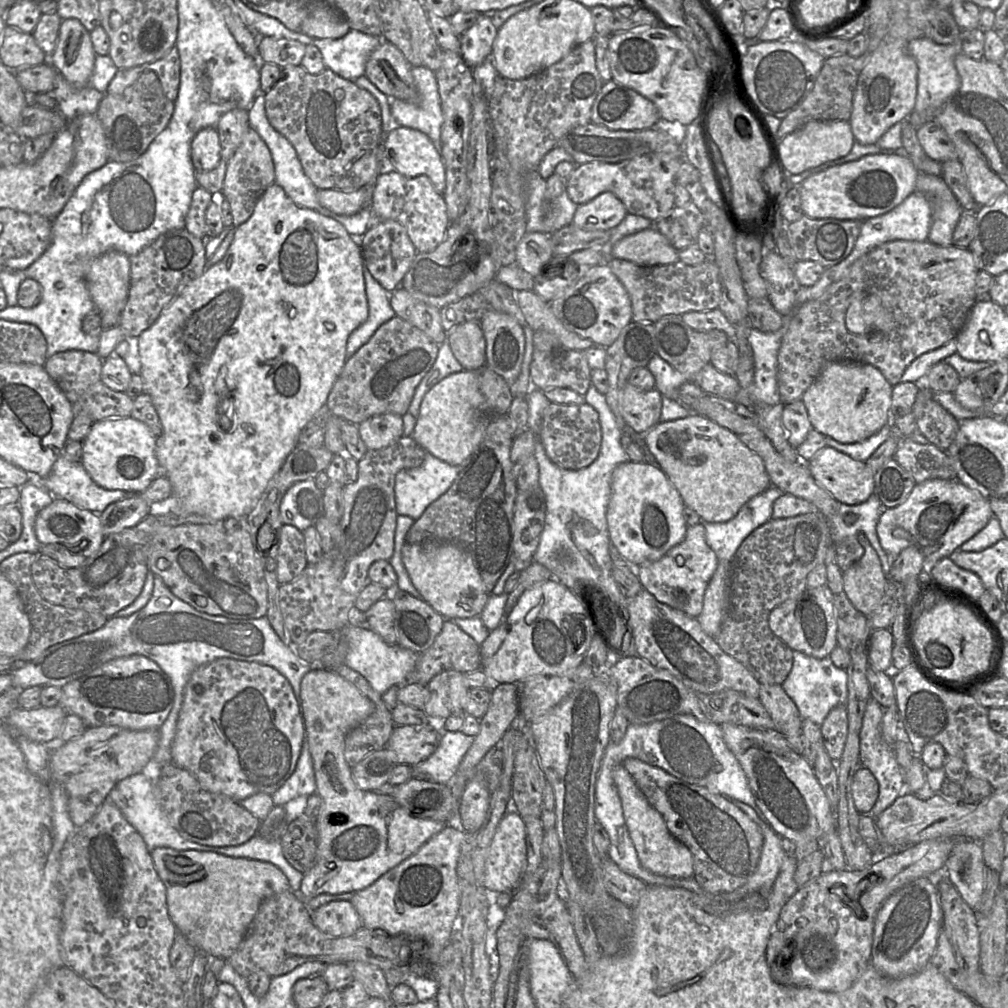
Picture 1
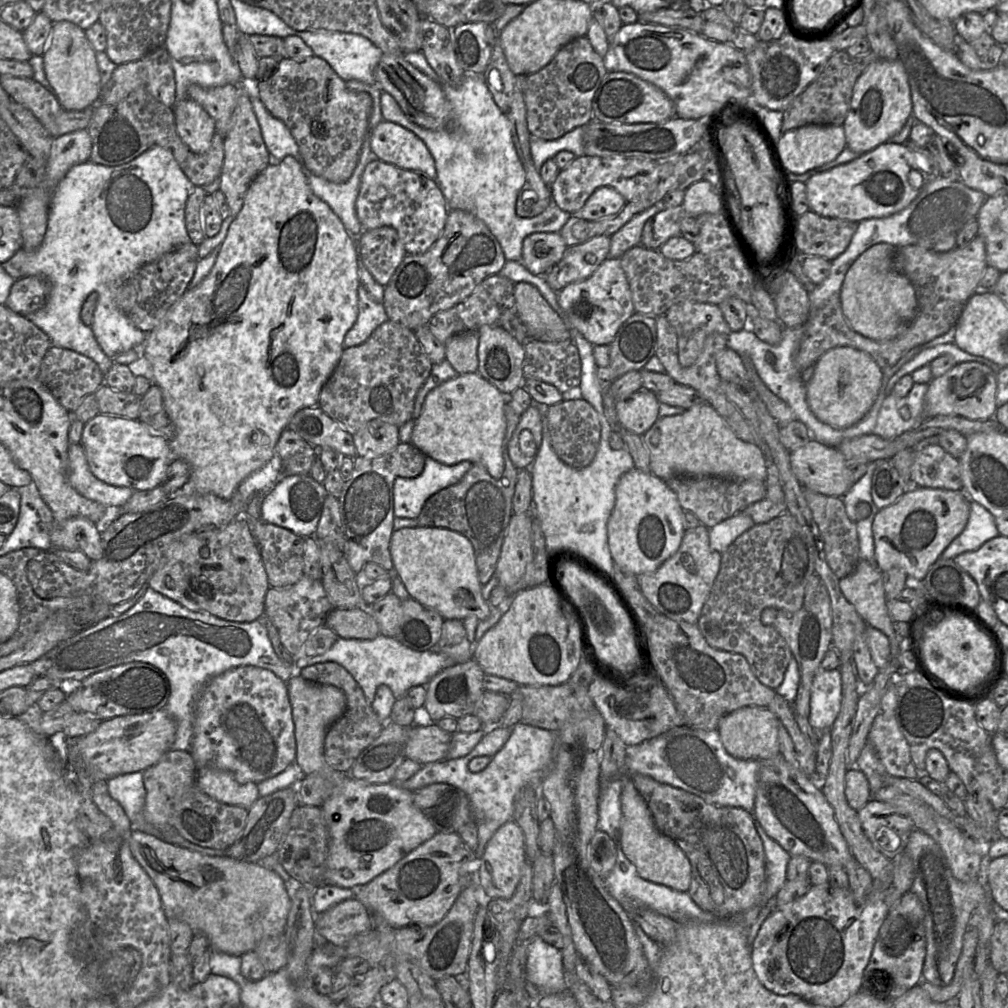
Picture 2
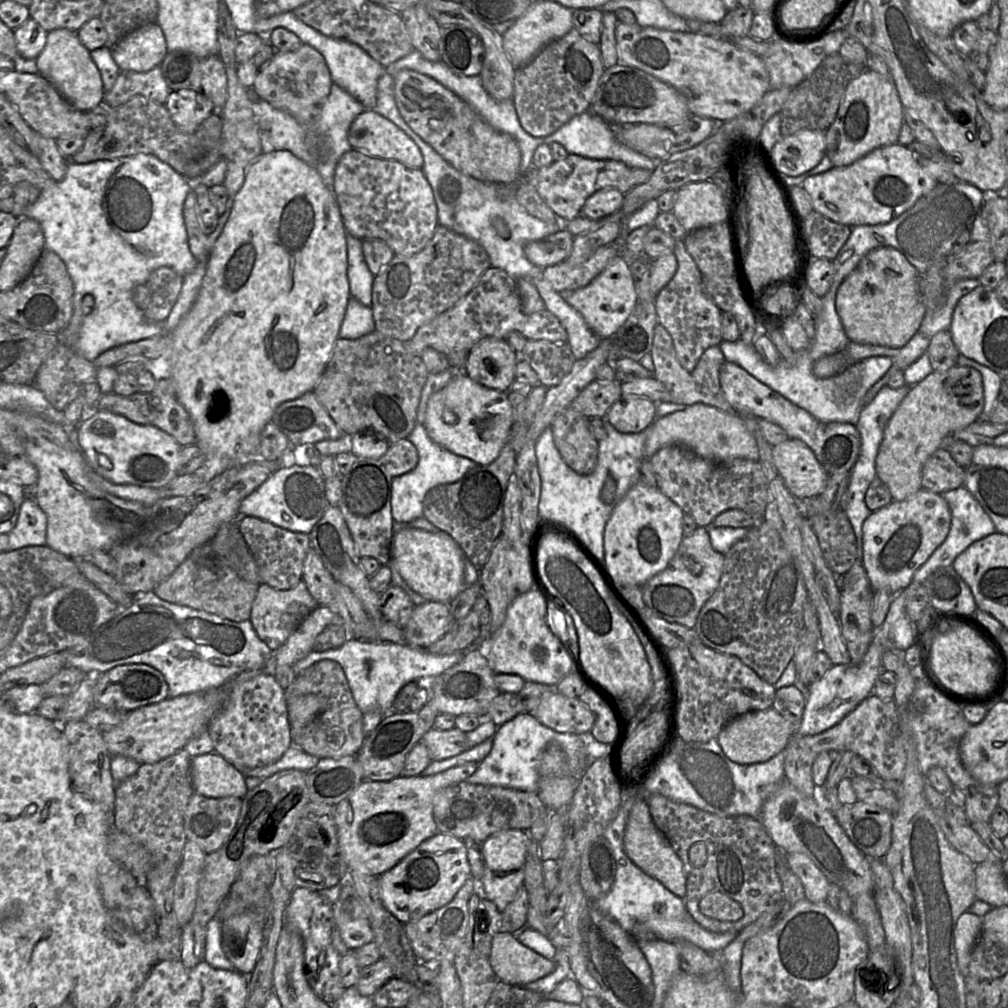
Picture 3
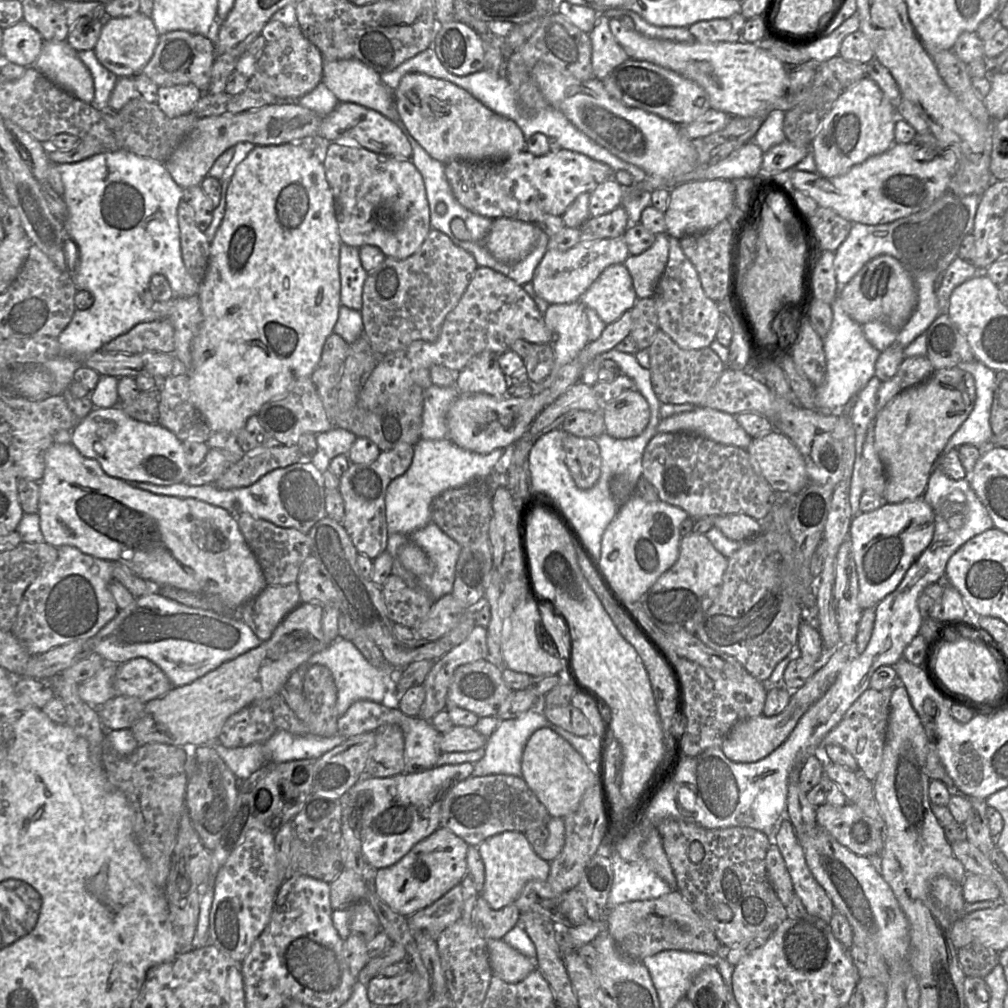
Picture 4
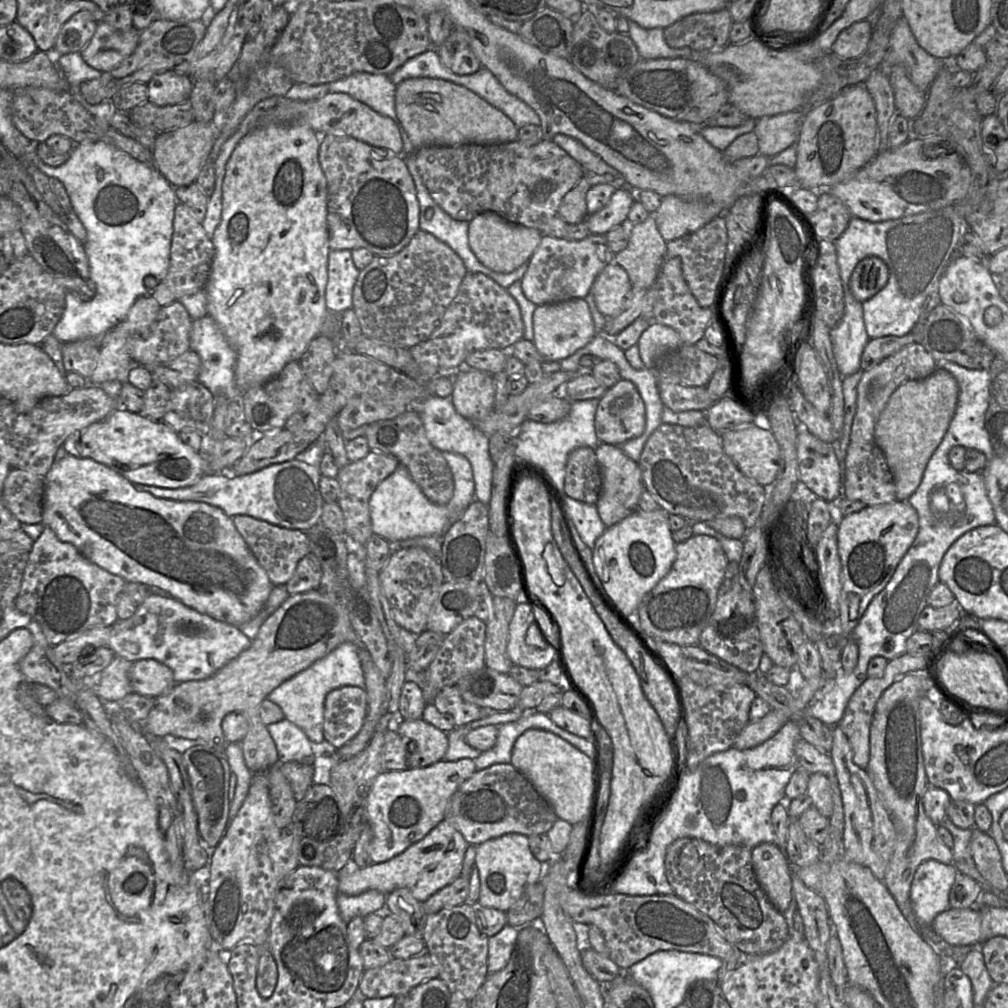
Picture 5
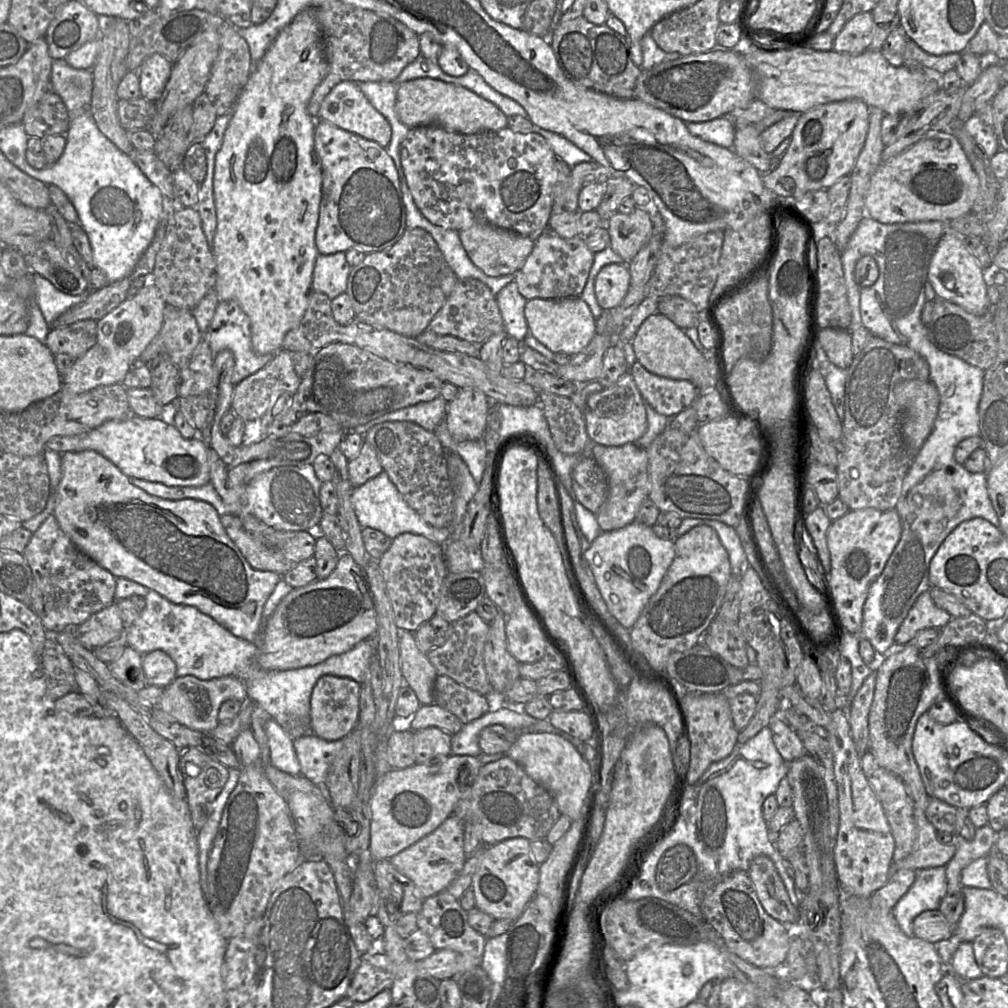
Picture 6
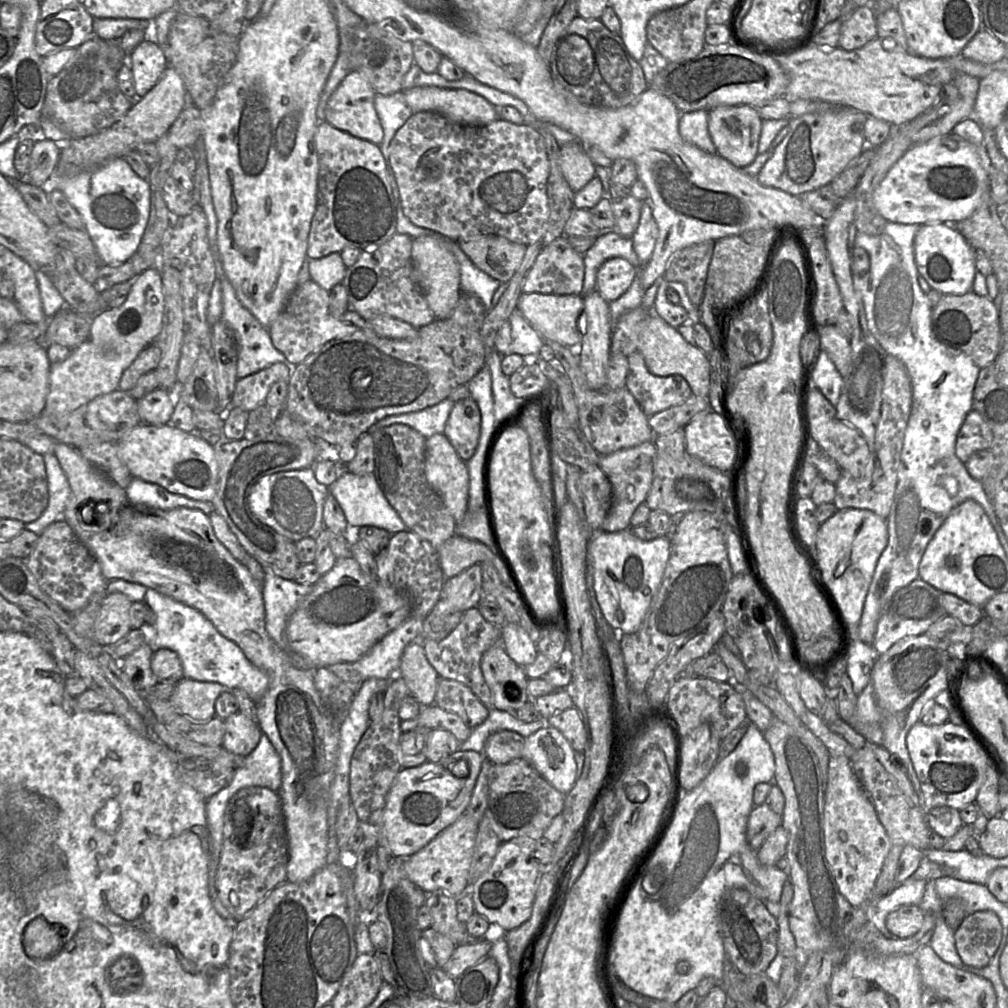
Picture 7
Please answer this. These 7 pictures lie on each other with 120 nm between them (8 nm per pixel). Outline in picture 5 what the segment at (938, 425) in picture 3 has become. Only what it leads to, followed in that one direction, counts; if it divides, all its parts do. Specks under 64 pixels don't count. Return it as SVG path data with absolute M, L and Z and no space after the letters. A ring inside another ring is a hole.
M938 368L925 379L902 383L891 395L875 426L875 441L893 473L898 501L907 501L921 483L925 468L946 434L959 396L955 377Z

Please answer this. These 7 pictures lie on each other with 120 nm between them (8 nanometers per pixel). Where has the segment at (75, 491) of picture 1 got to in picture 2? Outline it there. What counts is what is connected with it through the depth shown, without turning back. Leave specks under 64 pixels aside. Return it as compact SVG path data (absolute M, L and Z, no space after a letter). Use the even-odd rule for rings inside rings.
M81 443L69 444L67 477L80 495L103 506L121 507L134 492L128 487L113 486L96 478L90 471Z

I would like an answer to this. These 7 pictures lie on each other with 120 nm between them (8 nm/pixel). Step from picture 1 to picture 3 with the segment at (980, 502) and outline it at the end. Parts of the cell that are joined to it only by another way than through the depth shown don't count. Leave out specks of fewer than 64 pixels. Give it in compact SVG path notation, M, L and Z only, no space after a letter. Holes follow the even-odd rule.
M926 489L871 512L862 526L862 564L872 589L890 589L893 593L906 589L914 573L944 542L950 525L951 512L947 501L941 494Z

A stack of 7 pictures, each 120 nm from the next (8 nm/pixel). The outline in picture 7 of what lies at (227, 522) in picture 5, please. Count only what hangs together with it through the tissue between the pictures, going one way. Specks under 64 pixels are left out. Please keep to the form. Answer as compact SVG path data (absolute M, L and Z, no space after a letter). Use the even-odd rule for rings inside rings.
M56 441L53 454L57 457L62 470L64 471L68 483L70 485L71 493L68 499L65 511L64 521L71 527L77 538L88 548L88 550L96 557L101 566L101 571L107 582L114 579L122 579L128 582L138 583L146 586L148 589L154 589L160 594L166 595L178 602L186 604L200 613L202 613L217 629L217 631L228 640L234 642L244 653L246 658L257 668L264 671L269 676L269 686L257 703L256 707L256 720L257 724L265 734L272 745L278 752L281 758L281 786L278 791L282 810L285 818L286 832L288 837L289 847L289 861L287 865L287 881L292 883L300 883L311 878L317 871L327 864L327 844L328 844L328 824L327 813L330 801L331 785L335 775L336 762L339 751L339 723L326 711L319 692L314 684L314 668L308 666L306 662L298 655L291 655L290 651L285 651L280 648L275 641L268 635L265 627L265 609L263 602L262 585L256 582L251 576L248 569L238 560L236 560L230 552L219 542L216 538L212 525L209 520L209 516L198 509L191 509L186 507L178 507L171 510L161 510L147 506L145 504L133 503L127 496L125 489L118 486L111 481L108 477L98 471L92 466L79 452L79 450L73 446ZM82 510L89 510L93 512L97 510L97 514L101 516L101 520L94 521L93 514L89 517L82 516ZM76 511L81 511L79 515L79 521L77 519ZM104 518L111 518L108 522L101 522Z

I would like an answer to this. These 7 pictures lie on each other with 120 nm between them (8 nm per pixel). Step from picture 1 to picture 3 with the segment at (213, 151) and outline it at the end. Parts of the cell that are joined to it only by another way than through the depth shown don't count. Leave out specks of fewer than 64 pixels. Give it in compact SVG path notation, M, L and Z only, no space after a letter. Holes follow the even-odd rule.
M189 89L171 91L164 105L174 124L185 133L193 133L214 112L206 96Z

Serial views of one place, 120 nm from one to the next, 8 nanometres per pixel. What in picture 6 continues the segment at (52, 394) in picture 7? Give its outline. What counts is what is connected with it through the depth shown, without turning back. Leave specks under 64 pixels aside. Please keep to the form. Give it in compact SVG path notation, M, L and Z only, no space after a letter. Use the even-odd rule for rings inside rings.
M151 281L134 297L127 298L113 311L97 321L97 341L82 357L75 360L62 377L62 389L81 394L99 386L122 383L127 372L138 364L145 348L158 335L165 318L167 303Z

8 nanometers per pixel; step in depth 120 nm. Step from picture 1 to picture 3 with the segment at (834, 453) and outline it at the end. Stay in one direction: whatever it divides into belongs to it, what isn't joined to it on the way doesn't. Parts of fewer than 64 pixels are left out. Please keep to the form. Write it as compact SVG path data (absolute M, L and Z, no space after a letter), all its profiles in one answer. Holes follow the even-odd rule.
M789 438L774 445L772 456L779 475L796 499L816 496L825 489L829 475L803 441Z

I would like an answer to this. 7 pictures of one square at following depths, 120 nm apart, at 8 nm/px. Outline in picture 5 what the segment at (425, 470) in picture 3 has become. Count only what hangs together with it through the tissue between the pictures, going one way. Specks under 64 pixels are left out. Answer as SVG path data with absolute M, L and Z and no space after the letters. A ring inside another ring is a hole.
M441 451L453 476L453 496L446 505L431 503L412 480L407 468L398 464L396 469L382 480L373 491L369 500L369 509L373 533L390 543L424 537L443 536L446 530L458 521L466 508L475 499L474 477L469 460L463 455Z

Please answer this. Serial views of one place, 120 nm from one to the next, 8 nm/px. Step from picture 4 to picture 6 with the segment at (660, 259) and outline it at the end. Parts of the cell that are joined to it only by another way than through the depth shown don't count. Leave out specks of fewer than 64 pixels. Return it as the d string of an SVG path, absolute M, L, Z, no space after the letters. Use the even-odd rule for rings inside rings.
M637 206L630 214L616 212L606 222L611 248L629 263L654 233L654 209Z

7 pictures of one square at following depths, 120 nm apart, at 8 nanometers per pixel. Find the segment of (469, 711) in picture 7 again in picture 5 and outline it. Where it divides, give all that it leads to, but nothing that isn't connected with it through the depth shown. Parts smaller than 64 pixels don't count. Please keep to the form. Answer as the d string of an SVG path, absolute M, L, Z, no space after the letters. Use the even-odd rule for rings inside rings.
M457 685L443 687L435 696L433 704L440 712L450 714L456 727L499 713L495 709L482 708L464 700Z

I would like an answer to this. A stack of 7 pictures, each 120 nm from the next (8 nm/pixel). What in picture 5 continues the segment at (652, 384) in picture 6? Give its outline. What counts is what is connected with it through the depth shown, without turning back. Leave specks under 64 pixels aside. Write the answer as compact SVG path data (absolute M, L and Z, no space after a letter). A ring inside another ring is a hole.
M657 381L657 387L663 405L674 412L689 410L705 412L715 403L704 386L683 386Z

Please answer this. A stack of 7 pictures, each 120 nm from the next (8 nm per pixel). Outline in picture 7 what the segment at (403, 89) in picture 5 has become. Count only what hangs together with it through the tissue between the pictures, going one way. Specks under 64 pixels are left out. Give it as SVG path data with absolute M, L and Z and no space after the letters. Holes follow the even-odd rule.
M425 86L402 92L413 114L432 111L455 123L473 126L486 125L501 119L498 109L490 102L464 89Z

